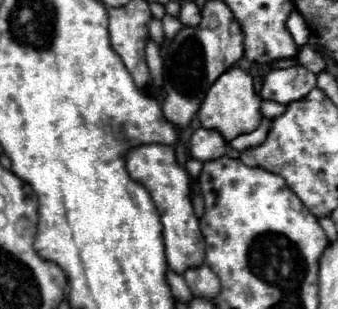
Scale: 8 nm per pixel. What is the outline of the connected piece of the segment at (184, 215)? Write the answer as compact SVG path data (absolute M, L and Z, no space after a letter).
M139 144L129 150L127 154L127 170L133 180L141 182L157 208L157 214L163 224L163 238L165 238L165 254L169 268L177 274L183 274L187 268L201 266L205 262L205 240L199 230L199 218L195 216L189 190L191 190L191 176L185 166L179 166L175 158L175 148L167 144Z

